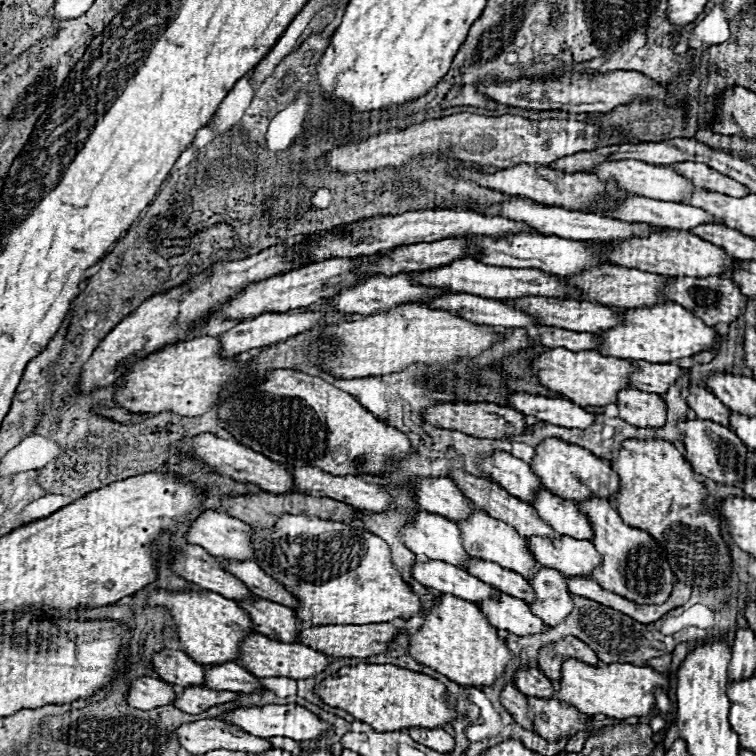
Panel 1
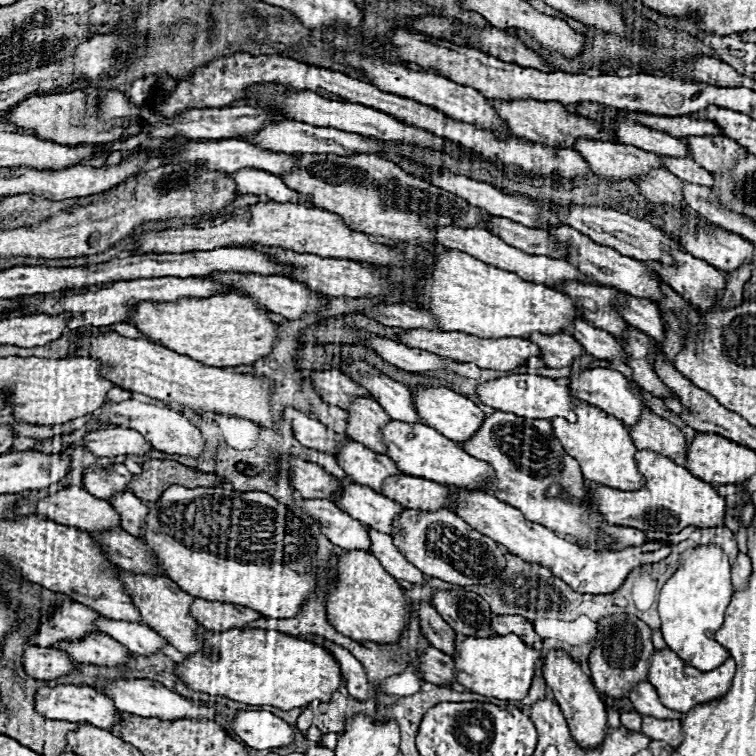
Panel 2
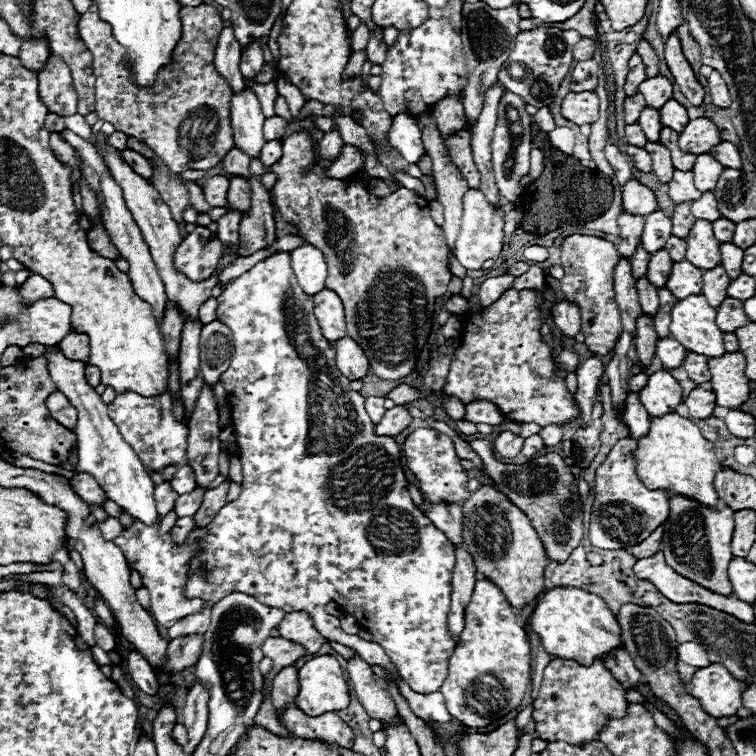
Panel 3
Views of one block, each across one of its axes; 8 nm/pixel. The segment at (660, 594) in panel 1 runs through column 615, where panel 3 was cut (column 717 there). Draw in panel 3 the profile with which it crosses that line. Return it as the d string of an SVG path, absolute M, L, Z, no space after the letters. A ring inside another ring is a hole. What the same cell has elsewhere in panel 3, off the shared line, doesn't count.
M674 494L670 498L670 514L664 522L666 530L662 534L662 554L666 556L668 566L684 578L724 596L732 594L732 584L726 576L728 562L734 556L730 550L734 532L732 512L734 510L730 510L728 506L708 508L702 502L696 502L682 494Z

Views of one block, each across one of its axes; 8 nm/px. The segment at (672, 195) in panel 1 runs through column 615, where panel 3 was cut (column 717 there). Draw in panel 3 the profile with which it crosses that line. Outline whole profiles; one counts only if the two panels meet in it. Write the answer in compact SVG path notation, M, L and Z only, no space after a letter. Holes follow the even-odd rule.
M698 154L692 168L696 188L700 188L700 192L712 192L712 188L716 188L716 180L720 178L722 170L724 166L712 154Z

